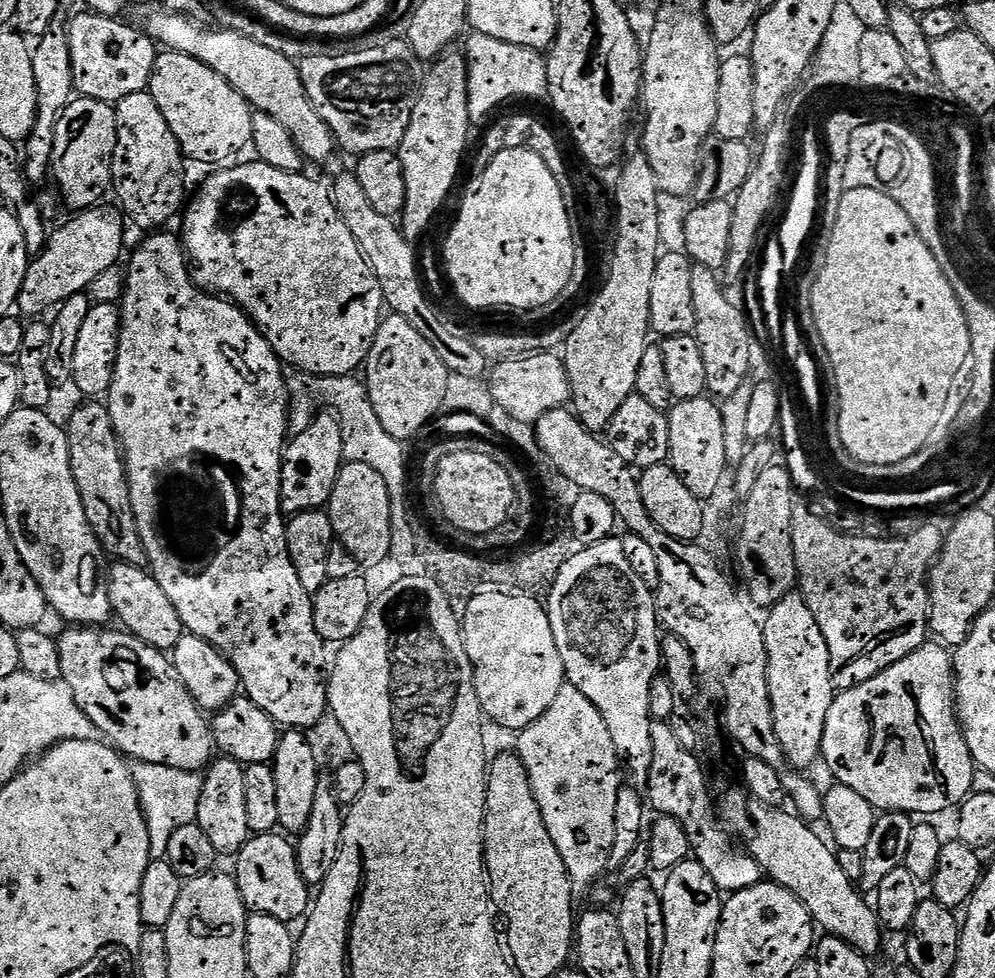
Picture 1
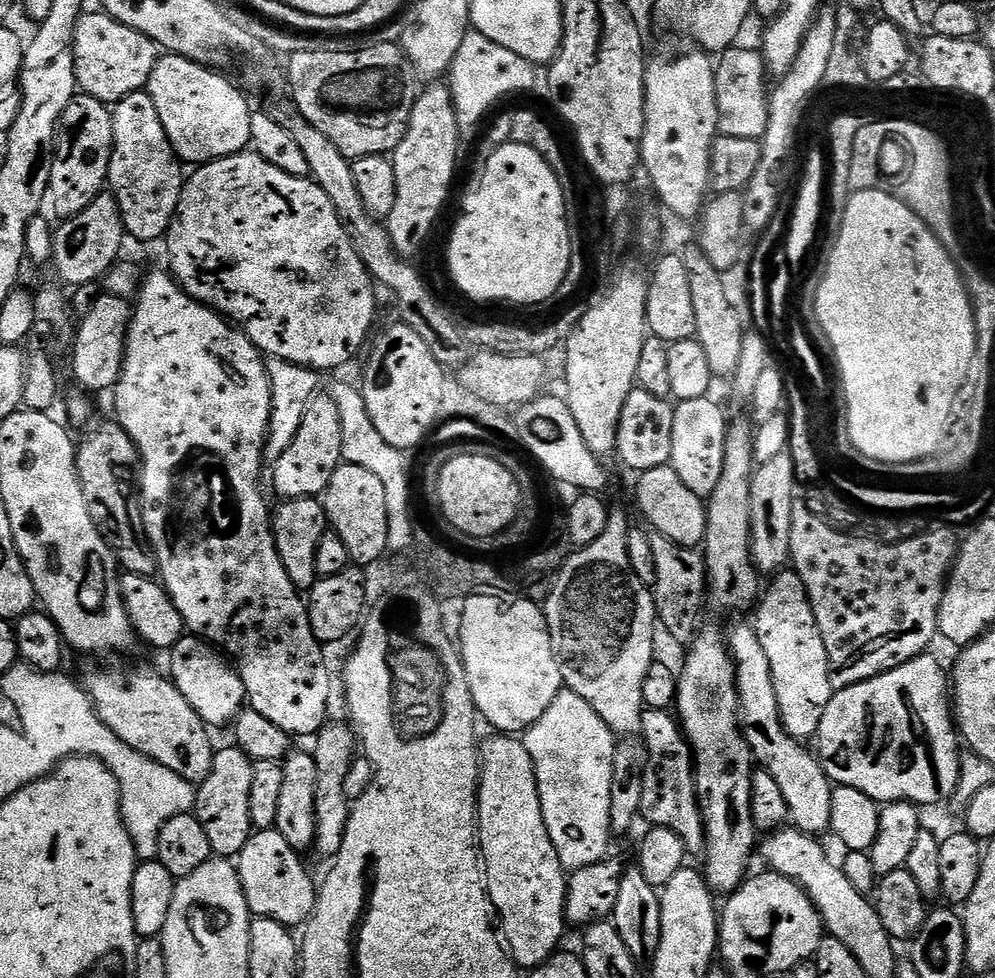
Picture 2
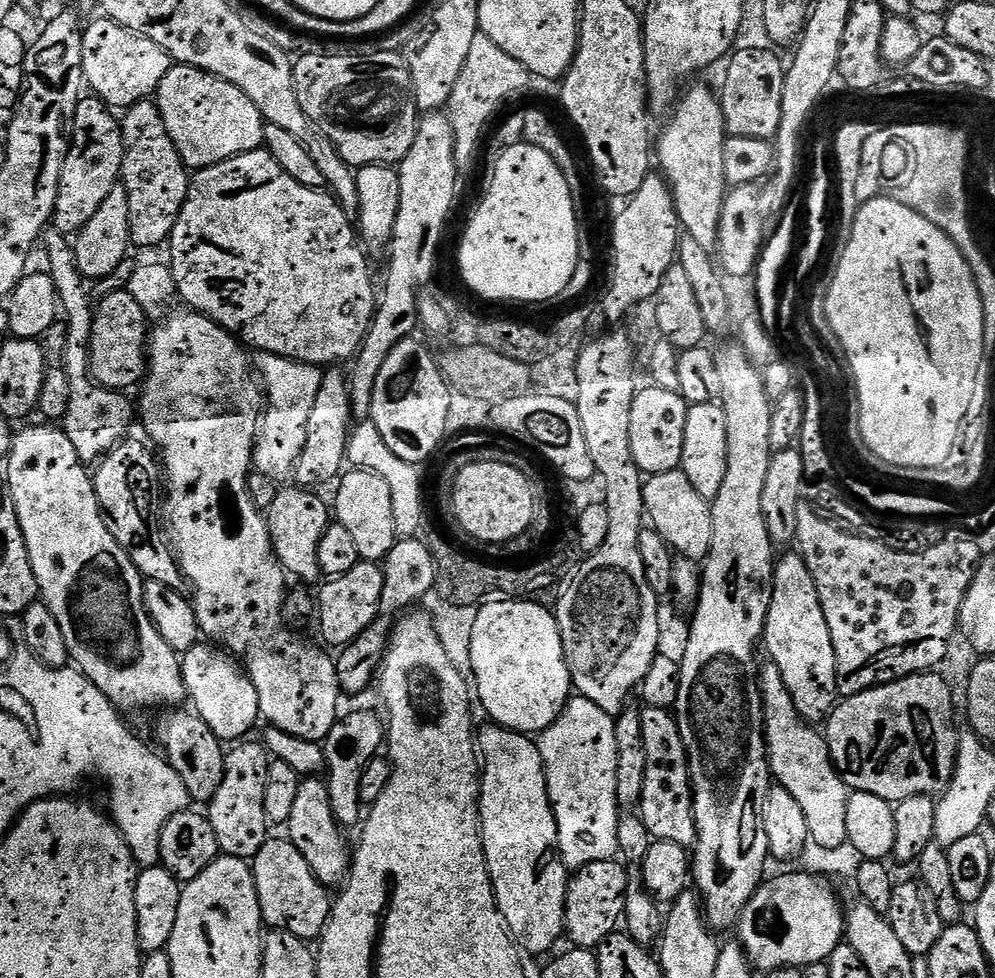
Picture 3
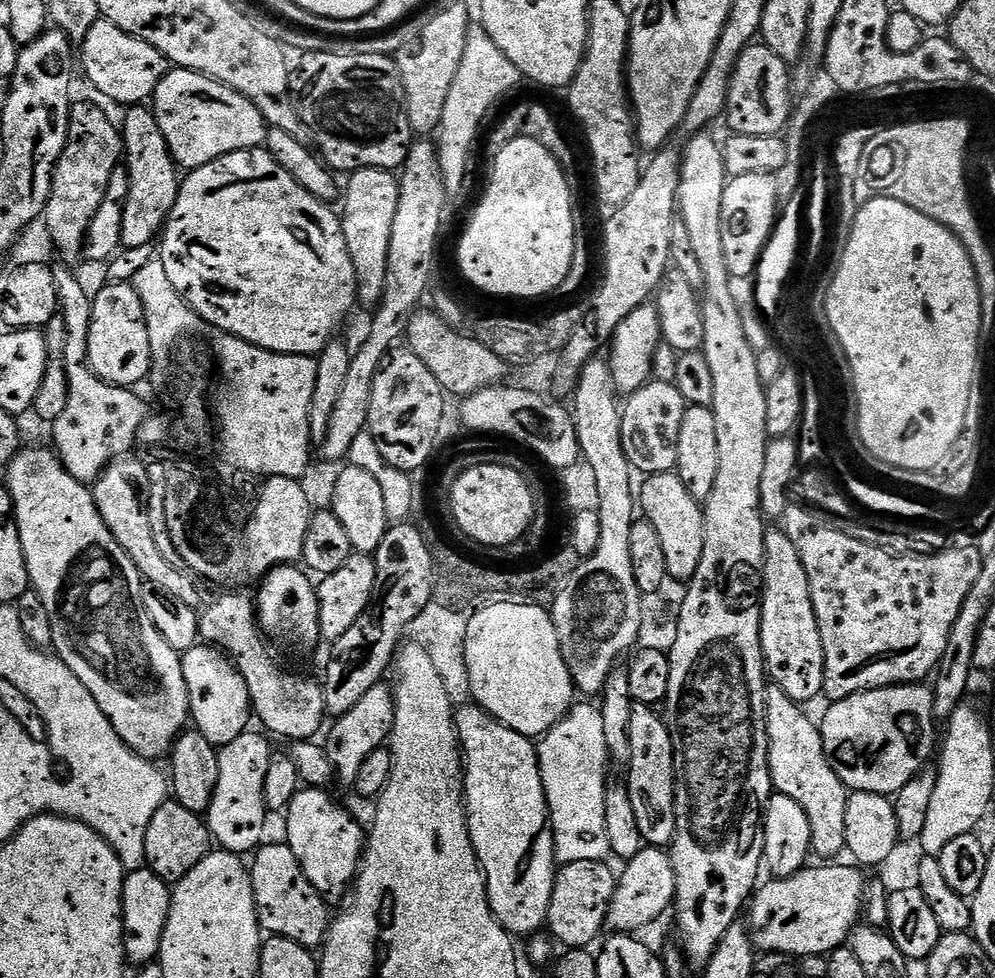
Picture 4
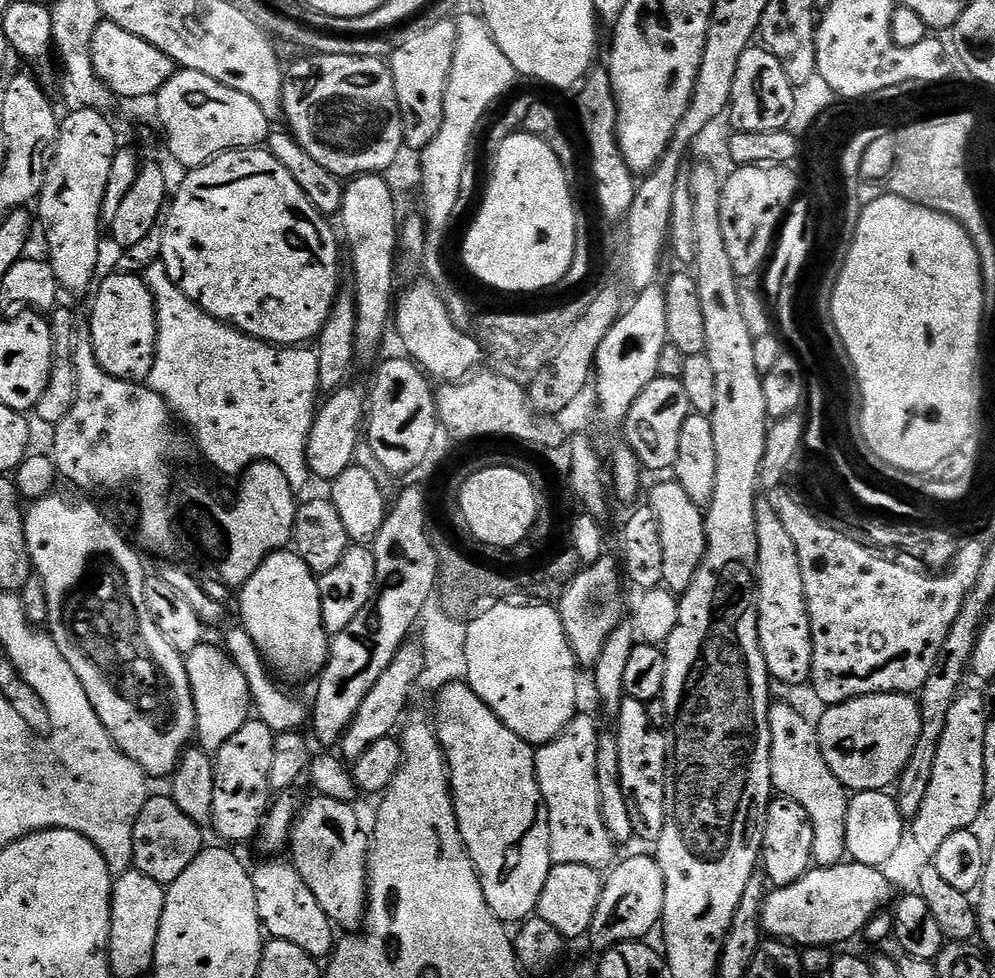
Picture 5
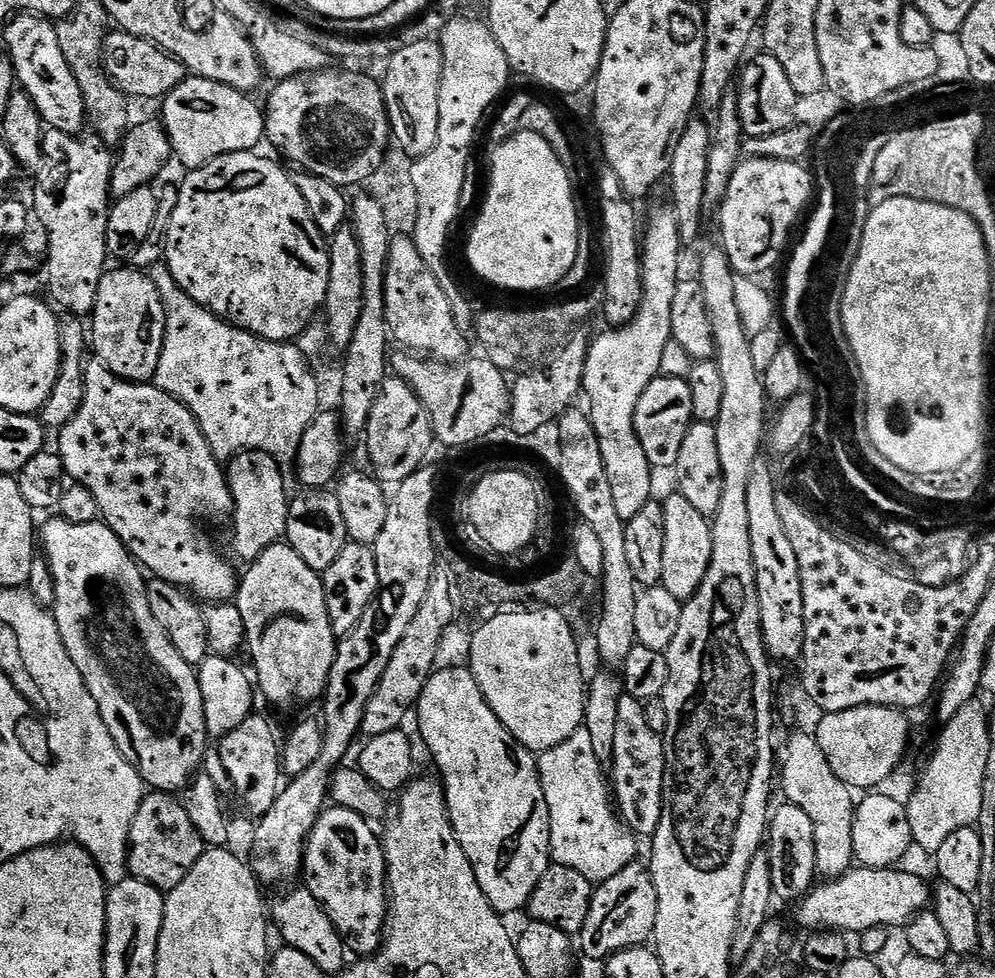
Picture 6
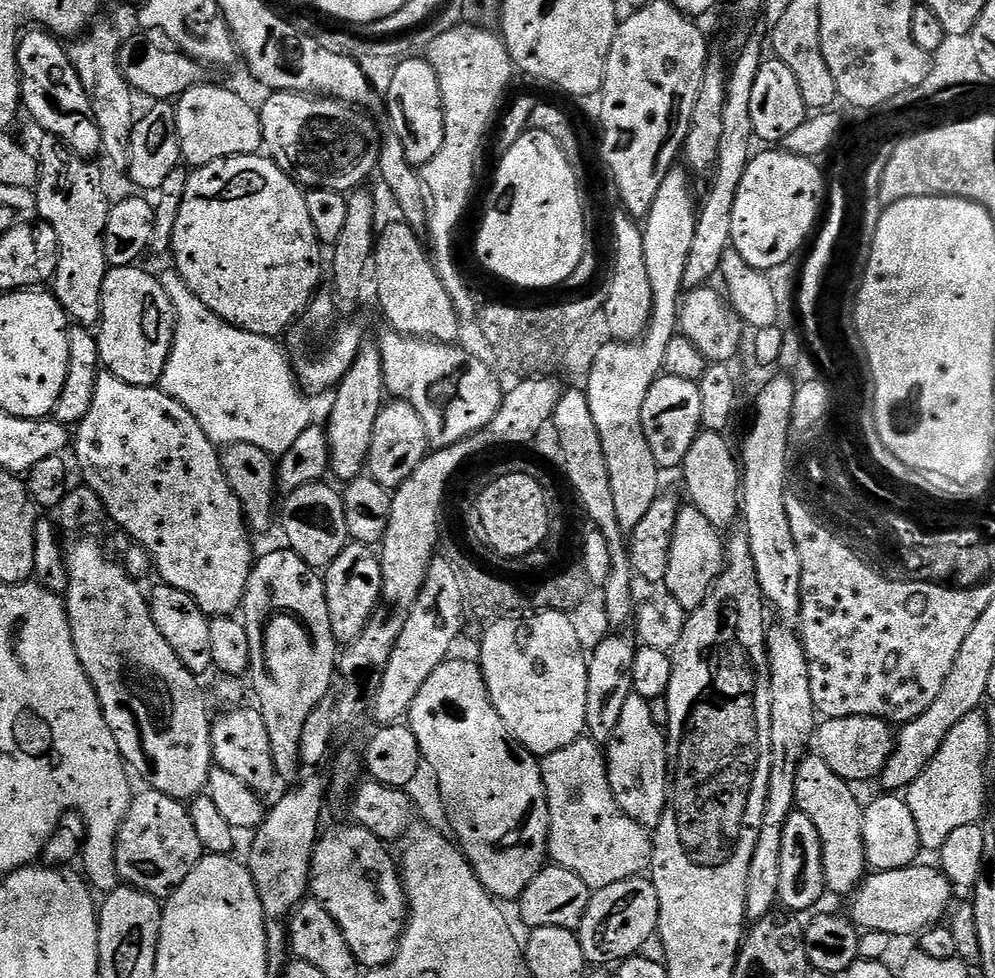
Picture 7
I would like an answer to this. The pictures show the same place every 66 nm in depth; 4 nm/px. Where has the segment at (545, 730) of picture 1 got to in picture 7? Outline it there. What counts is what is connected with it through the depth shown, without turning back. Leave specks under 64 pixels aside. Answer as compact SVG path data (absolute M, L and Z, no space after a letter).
M591 738L575 740L570 746L543 757L540 769L550 810L551 863L574 870L593 890L641 875L649 867L652 855L649 829L624 815L618 806L610 790L608 762L601 745Z

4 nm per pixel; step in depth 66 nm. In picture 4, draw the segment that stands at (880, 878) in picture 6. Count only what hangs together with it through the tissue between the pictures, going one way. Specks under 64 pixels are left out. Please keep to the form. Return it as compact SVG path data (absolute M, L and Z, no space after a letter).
M840 862L825 863L825 868L805 866L792 876L772 878L769 884L757 887L746 912L746 927L761 953L781 952L793 958L827 957L851 937L862 916L866 877L851 863L836 863Z

